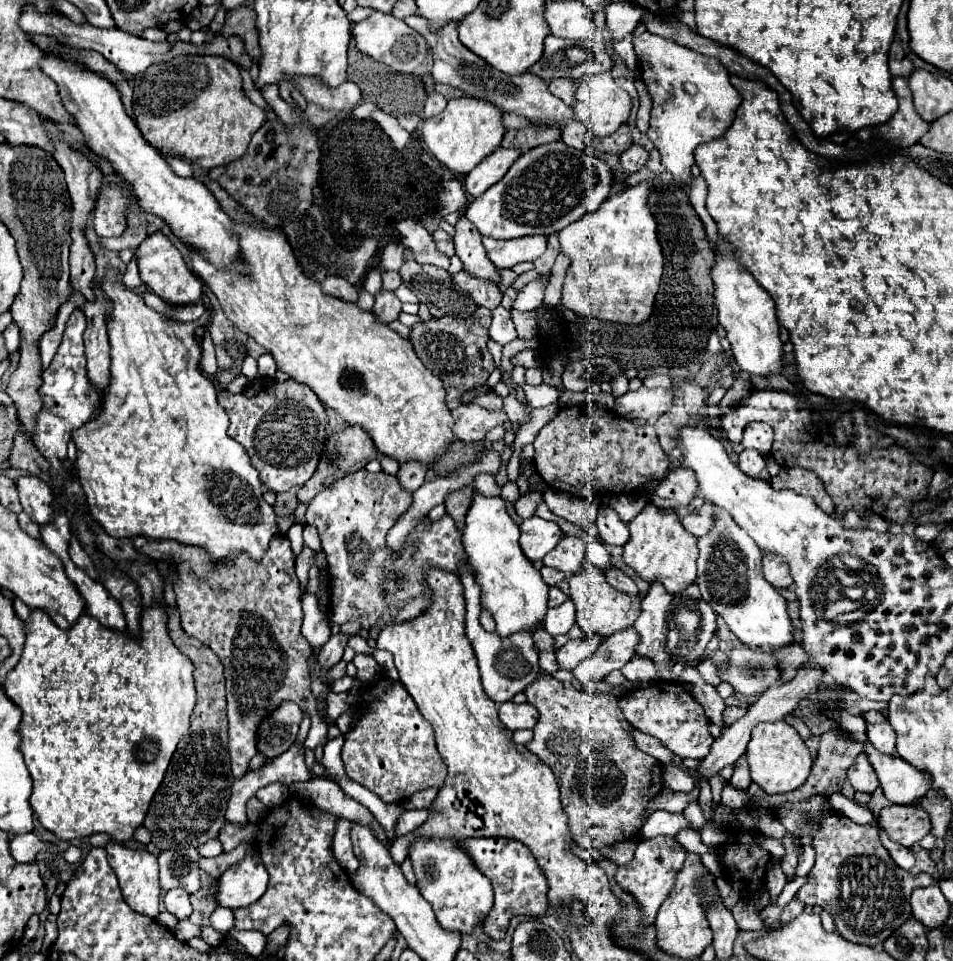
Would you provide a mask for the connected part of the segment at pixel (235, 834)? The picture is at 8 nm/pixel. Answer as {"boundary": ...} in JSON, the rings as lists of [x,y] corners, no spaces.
{"boundary":[[[226,822],[222,828],[222,834],[218,838],[222,842],[222,852],[234,850],[242,842],[254,842],[256,830],[258,830],[256,824],[248,824],[248,828],[238,828],[238,826],[232,826]]]}

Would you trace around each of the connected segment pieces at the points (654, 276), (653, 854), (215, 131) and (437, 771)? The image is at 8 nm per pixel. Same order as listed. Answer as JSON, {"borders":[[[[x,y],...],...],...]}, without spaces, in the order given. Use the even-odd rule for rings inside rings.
{"borders":[[[[646,182],[626,188],[620,194],[604,200],[598,210],[582,216],[558,234],[562,252],[572,258],[562,286],[562,306],[578,316],[600,318],[618,324],[642,324],[650,318],[664,272],[664,256],[656,236],[656,222],[648,208],[648,194],[650,186]]],[[[656,836],[656,838],[644,838],[638,848],[636,854],[632,858],[632,862],[628,862],[626,866],[620,866],[616,870],[616,884],[630,892],[636,900],[636,904],[642,910],[642,924],[650,926],[654,924],[658,906],[666,900],[666,894],[672,890],[674,886],[674,878],[678,874],[678,870],[682,868],[684,860],[686,860],[686,850],[674,840],[674,838],[666,838],[666,836]]],[[[192,54],[154,64],[138,78],[130,78],[134,90],[132,110],[148,144],[164,158],[180,158],[204,170],[238,160],[252,134],[264,124],[266,114],[250,102],[242,90],[242,76],[234,62],[214,54]]],[[[380,680],[370,686],[376,700],[362,702],[360,722],[344,734],[342,762],[346,776],[360,782],[384,802],[406,802],[414,792],[436,786],[446,780],[446,764],[436,750],[434,730],[420,714],[416,702],[400,682]]]]}

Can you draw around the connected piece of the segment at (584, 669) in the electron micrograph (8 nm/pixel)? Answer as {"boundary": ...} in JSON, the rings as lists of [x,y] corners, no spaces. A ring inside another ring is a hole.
{"boundary":[[[626,628],[620,630],[618,634],[612,634],[610,638],[600,642],[594,654],[590,654],[572,670],[574,678],[580,680],[582,684],[604,680],[612,670],[620,670],[634,656],[638,640],[640,638],[634,628]]]}

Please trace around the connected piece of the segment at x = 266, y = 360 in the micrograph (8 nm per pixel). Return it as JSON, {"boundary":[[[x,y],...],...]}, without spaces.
{"boundary":[[[262,354],[262,356],[258,358],[258,372],[260,372],[260,376],[264,376],[264,378],[276,378],[278,368],[276,368],[276,362],[274,362],[272,354]]]}

